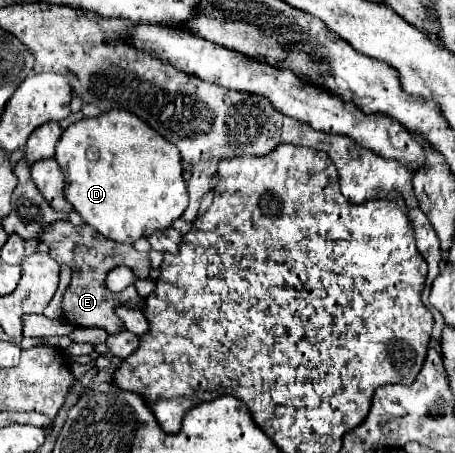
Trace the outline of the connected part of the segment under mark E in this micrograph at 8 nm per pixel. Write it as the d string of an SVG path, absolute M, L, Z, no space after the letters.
M69 220L53 222L41 234L41 242L49 246L49 256L55 262L69 264L73 270L71 284L63 296L63 318L69 324L81 326L81 328L103 328L107 334L117 334L123 330L123 322L117 318L115 308L117 306L127 306L127 308L137 308L137 310L143 308L143 298L139 298L135 286L129 286L123 292L113 294L105 288L105 276L111 268L125 264L133 270L135 276L147 278L151 272L151 262L147 254L137 252L131 244L119 244L97 234L97 230L93 230L93 226L89 224L75 226Z

